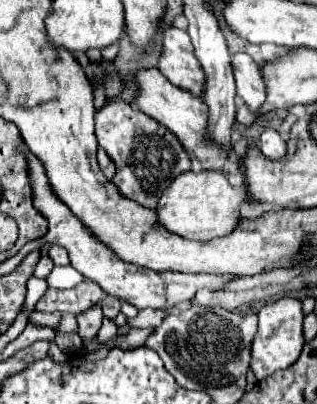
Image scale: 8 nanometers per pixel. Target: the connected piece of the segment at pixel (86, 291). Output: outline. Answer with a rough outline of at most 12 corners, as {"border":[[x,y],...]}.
{"border":[[92,280],[70,290],[52,290],[36,304],[38,312],[94,308],[104,292]]}

